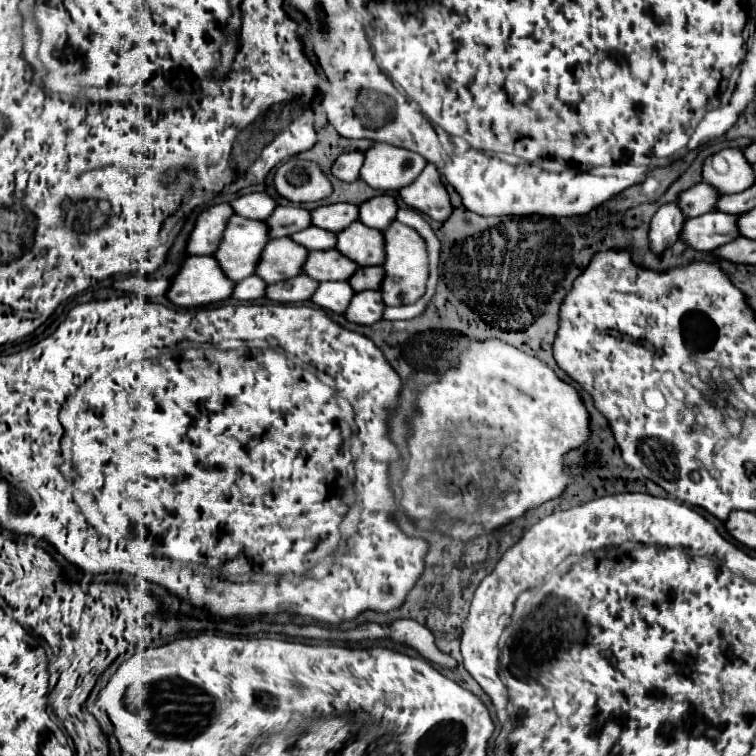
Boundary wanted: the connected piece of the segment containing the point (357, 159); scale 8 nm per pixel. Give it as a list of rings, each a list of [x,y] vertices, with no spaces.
[[[362,152],[340,154],[340,158],[336,158],[336,164],[332,164],[332,176],[342,182],[356,182],[362,164],[364,164]]]

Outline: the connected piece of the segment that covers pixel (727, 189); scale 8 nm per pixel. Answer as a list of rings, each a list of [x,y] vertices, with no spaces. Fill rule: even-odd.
[[[728,148],[704,160],[702,180],[716,188],[718,194],[736,194],[752,186],[754,174],[742,150]]]

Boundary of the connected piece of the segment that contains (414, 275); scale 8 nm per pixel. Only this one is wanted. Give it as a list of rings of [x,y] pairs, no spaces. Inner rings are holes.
[[[392,222],[384,234],[384,252],[386,260],[382,264],[384,268],[384,278],[380,284],[380,294],[384,298],[386,306],[402,306],[402,304],[412,304],[416,302],[426,288],[426,278],[428,278],[428,258],[426,258],[426,244],[424,240],[408,226],[400,222]]]

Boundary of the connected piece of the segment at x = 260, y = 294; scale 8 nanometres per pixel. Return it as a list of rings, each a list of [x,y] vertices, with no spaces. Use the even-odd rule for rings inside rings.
[[[252,276],[252,278],[244,278],[244,280],[234,284],[232,298],[236,298],[236,300],[256,300],[256,298],[264,298],[264,290],[266,290],[264,280]]]

